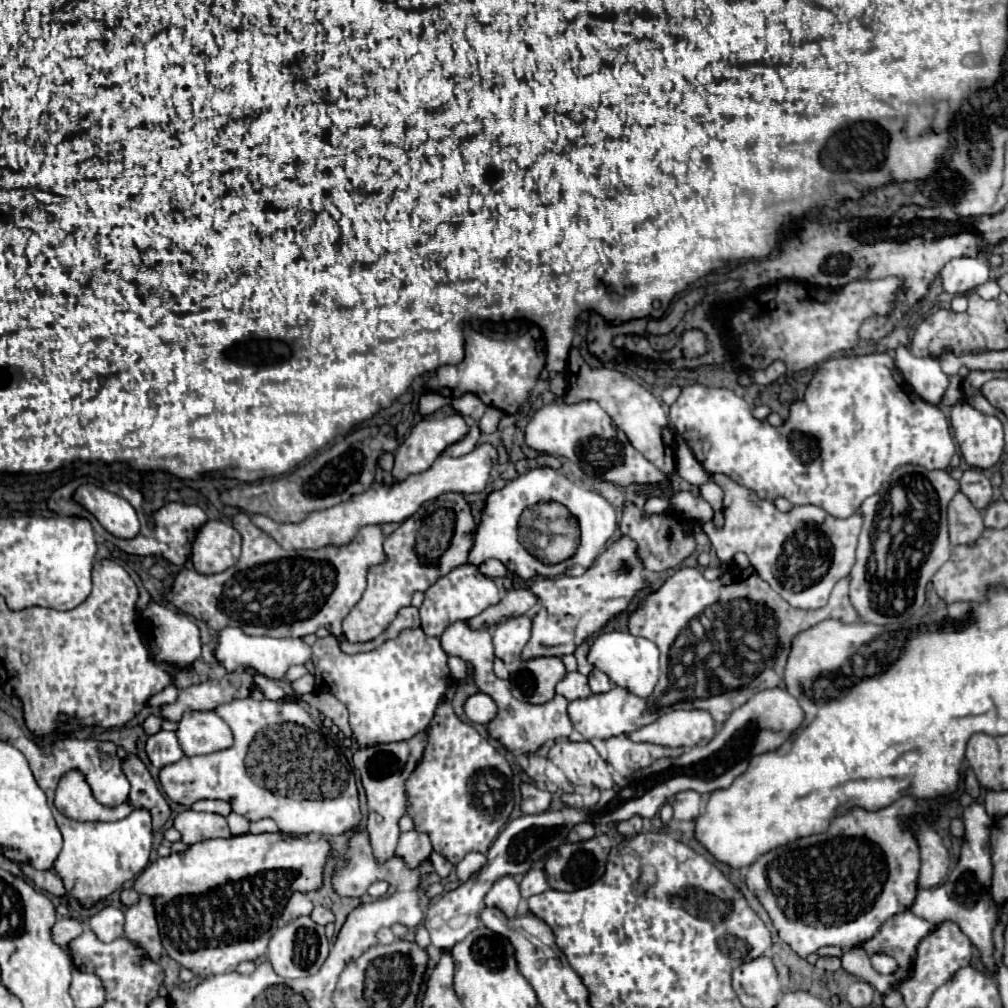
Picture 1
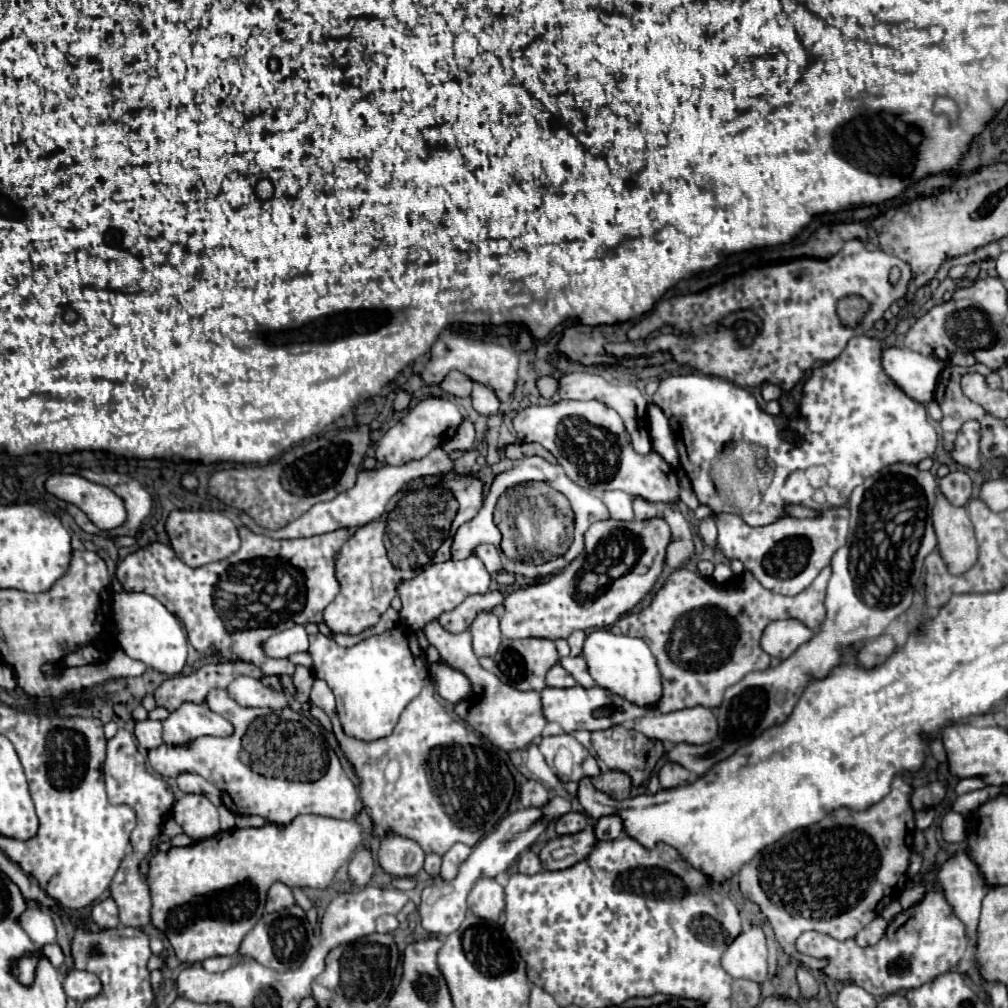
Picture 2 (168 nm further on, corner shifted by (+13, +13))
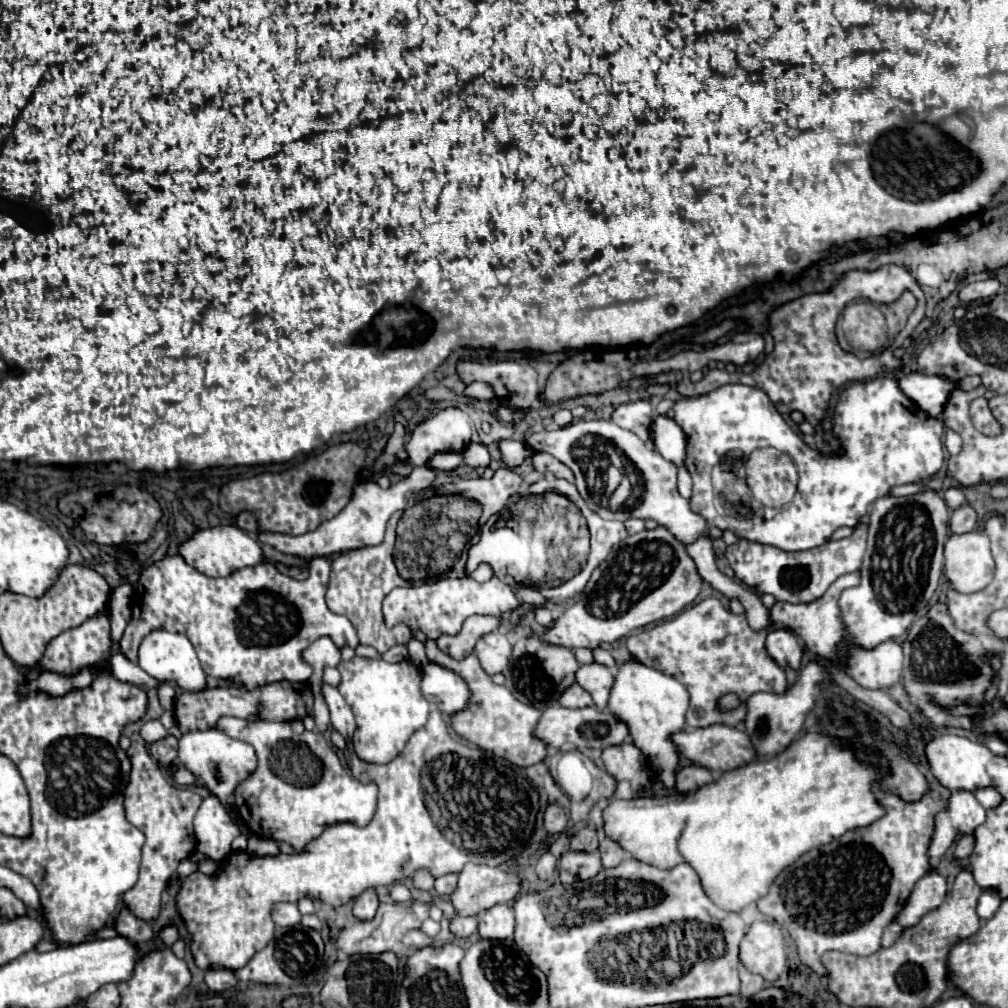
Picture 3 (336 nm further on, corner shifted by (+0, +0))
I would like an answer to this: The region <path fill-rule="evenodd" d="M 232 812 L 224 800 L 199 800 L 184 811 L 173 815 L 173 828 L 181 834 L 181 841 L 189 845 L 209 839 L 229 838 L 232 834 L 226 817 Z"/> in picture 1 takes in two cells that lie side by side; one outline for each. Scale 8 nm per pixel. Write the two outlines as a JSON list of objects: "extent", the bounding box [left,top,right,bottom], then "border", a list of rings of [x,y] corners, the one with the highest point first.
[{"extent":[189,800,232,817],"border":[[[199,800],[189,808],[196,812],[207,812],[223,817],[229,816],[230,812],[232,812],[229,803],[224,802],[224,800]]]},{"extent":[173,808,232,845],"border":[[[190,808],[179,810],[173,815],[173,828],[181,834],[181,841],[189,845],[209,839],[229,838],[232,834],[226,817],[196,812]]]}]

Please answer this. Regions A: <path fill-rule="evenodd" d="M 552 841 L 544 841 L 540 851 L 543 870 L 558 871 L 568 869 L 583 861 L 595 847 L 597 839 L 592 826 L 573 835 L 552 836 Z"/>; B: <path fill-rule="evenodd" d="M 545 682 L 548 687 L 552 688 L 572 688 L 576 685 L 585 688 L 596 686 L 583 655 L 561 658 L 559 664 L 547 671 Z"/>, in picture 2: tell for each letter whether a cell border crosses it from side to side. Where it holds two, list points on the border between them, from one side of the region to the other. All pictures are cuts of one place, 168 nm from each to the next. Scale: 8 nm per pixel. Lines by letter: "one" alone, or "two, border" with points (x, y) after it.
A: one
B: two, border (559, 663), (569, 674), (577, 684)

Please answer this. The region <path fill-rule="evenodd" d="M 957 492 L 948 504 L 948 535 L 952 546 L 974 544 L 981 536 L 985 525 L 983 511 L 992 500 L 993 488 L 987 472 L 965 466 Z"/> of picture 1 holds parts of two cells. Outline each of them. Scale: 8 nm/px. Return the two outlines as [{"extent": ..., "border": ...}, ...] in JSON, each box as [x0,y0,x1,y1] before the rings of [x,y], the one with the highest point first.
[{"extent":[960,466,996,512],"border":[[[965,466],[964,470],[965,472],[963,472],[960,480],[960,492],[971,500],[973,507],[983,512],[991,501],[996,498],[996,495],[993,496],[991,482],[987,478],[989,474],[968,466]]]},{"extent":[946,492,986,546],"border":[[[957,492],[950,500],[946,516],[952,546],[974,544],[986,529],[983,512],[973,507],[971,500],[962,492]]]}]

